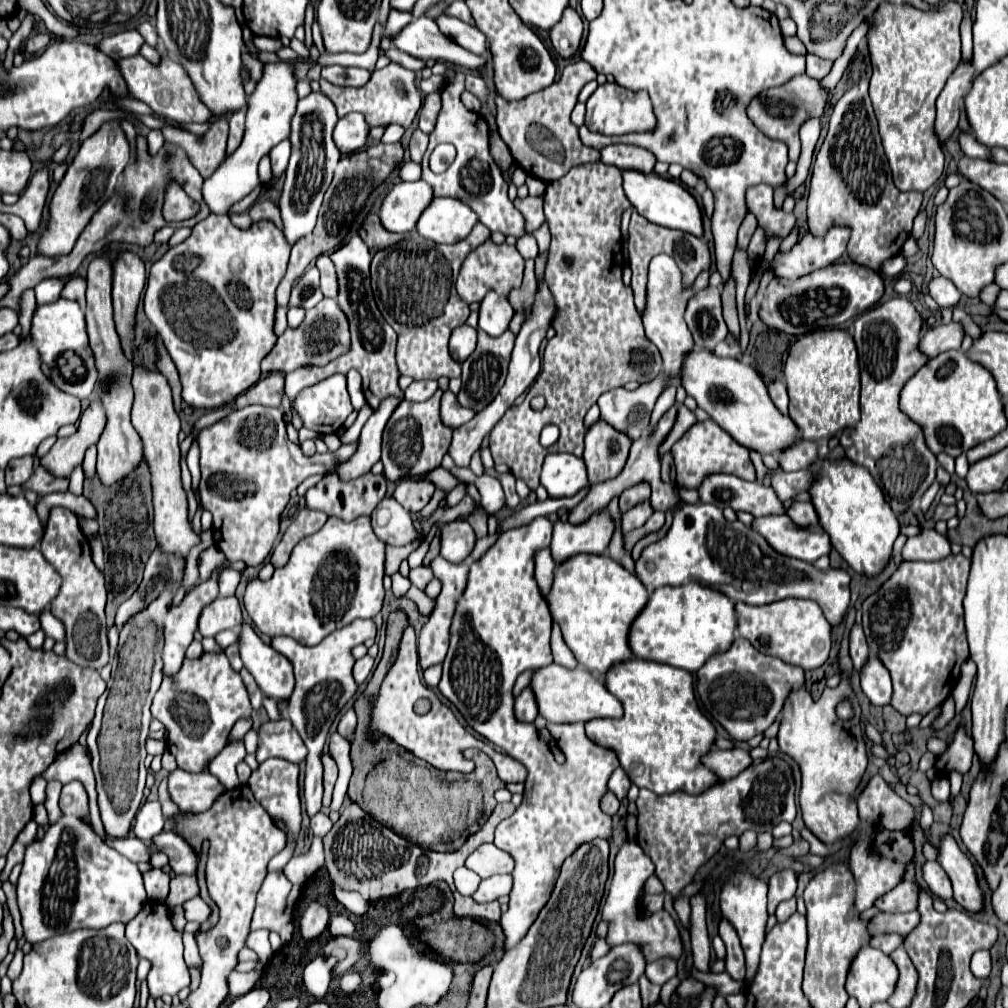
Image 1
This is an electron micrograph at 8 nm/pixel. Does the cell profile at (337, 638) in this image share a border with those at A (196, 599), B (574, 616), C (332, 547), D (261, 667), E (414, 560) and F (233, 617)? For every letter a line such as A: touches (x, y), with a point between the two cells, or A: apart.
A: apart
B: apart
C: touches (326, 635)
D: touches (292, 668)
E: apart
F: apart

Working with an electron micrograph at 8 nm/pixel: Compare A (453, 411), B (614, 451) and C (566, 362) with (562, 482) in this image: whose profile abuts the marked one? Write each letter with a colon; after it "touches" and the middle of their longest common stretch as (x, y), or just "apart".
A: apart
B: touches (586, 470)
C: touches (555, 452)

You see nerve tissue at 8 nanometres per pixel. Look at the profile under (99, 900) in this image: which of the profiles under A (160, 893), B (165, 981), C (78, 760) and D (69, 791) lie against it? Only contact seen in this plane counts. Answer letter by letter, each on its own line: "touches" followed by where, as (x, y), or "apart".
A: touches (144, 887)
B: touches (137, 912)
C: touches (95, 831)
D: touches (75, 815)

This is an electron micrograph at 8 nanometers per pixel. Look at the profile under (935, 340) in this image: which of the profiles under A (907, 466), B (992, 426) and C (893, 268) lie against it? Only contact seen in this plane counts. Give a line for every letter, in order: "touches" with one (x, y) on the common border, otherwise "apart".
A: touches (920, 347)
B: touches (944, 351)
C: apart

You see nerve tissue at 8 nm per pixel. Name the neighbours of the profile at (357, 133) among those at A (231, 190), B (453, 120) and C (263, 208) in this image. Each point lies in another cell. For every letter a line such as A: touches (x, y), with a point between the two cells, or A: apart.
A: apart
B: apart
C: apart

